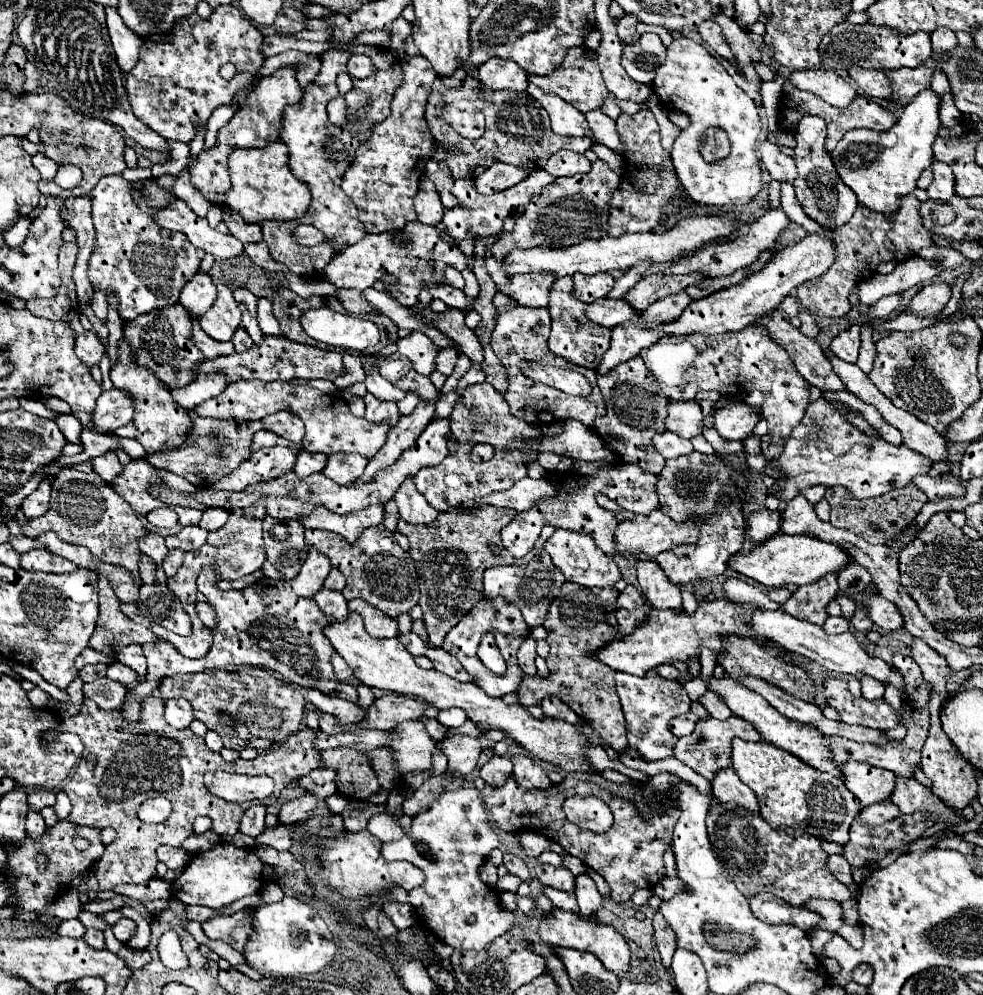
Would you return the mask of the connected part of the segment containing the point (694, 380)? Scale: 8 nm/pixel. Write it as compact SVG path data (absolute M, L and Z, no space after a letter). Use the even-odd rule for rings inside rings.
M755 324L743 328L741 332L725 332L721 336L669 336L645 350L651 350L651 374L669 400L693 400L699 390L715 390L721 396L747 396L751 390L763 392L761 416L769 426L767 436L761 438L761 454L765 460L775 460L783 452L785 440L801 422L801 416L805 414L805 408L809 404L811 386L807 384L807 380L797 374L789 356L785 356L785 352L781 352L781 348L777 348L777 344L769 340L769 336L765 336L765 328Z

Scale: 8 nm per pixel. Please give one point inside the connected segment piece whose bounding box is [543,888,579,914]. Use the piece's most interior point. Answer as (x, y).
(566, 900)

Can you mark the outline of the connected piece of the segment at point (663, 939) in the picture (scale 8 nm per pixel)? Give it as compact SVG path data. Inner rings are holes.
M655 912L655 916L653 916L653 928L655 928L655 944L657 944L657 948L659 948L663 966L665 966L669 974L673 976L671 963L673 952L677 950L675 932L673 932L673 928L669 926L669 922L663 918L661 912Z

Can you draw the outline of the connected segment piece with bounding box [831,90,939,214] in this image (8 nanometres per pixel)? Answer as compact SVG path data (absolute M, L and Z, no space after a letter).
M923 90L921 94L917 94L917 98L913 98L905 106L903 116L897 120L891 132L895 134L893 148L883 146L879 134L873 130L849 130L831 152L839 178L855 192L857 202L881 214L897 212L901 206L901 198L915 190L915 182L919 180L921 172L933 162L931 144L939 132L937 94L933 90Z

